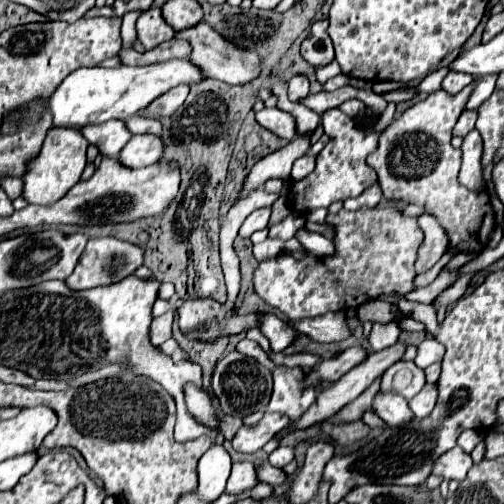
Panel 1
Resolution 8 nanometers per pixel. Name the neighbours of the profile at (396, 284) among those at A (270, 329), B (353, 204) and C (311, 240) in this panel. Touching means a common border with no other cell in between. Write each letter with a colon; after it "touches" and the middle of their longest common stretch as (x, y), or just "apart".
A: touches (280, 314)
B: touches (361, 207)
C: touches (326, 255)

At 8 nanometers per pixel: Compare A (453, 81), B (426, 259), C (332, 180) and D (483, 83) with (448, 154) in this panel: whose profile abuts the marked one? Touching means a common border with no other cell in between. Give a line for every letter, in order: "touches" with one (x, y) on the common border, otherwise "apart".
A: touches (458, 93)
B: touches (442, 228)
C: touches (371, 153)
D: touches (468, 96)

